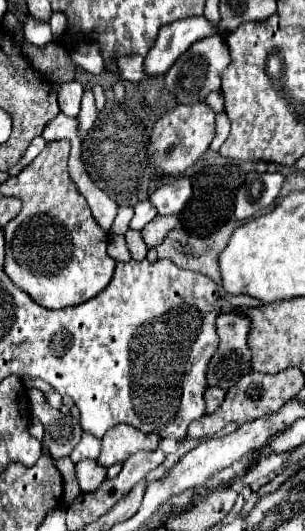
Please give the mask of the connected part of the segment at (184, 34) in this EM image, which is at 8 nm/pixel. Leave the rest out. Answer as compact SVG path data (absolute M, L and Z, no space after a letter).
M188 17L162 27L154 49L144 57L146 75L164 75L194 41L208 35L214 35L214 29L204 17Z

